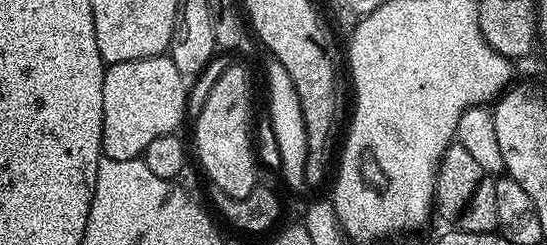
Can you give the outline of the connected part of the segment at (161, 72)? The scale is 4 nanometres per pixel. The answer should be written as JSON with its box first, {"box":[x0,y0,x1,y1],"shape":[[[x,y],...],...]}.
{"box":[102,55,187,161],"shape":[[[167,55],[108,66],[103,79],[102,154],[111,159],[136,161],[153,140],[159,139],[159,135],[177,133],[180,130],[181,120],[185,117],[185,85],[187,85],[186,78],[181,77],[179,71],[175,71],[175,63]]]}

